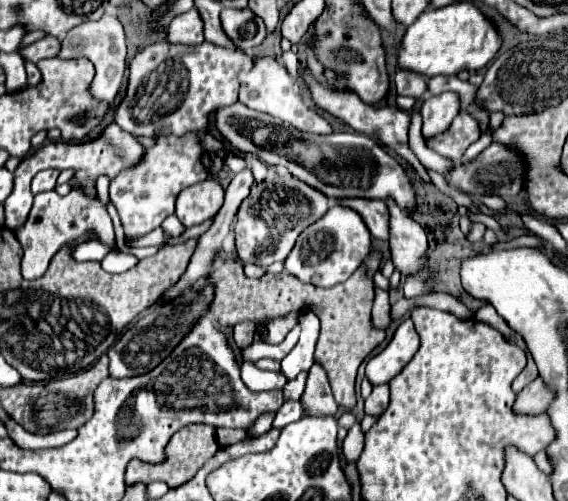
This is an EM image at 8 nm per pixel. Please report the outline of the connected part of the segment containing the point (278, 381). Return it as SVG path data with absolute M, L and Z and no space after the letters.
M249 362L241 364L241 378L251 392L277 390L277 388L283 388L287 382L287 378L281 372L263 372L255 368L255 364L249 364Z

